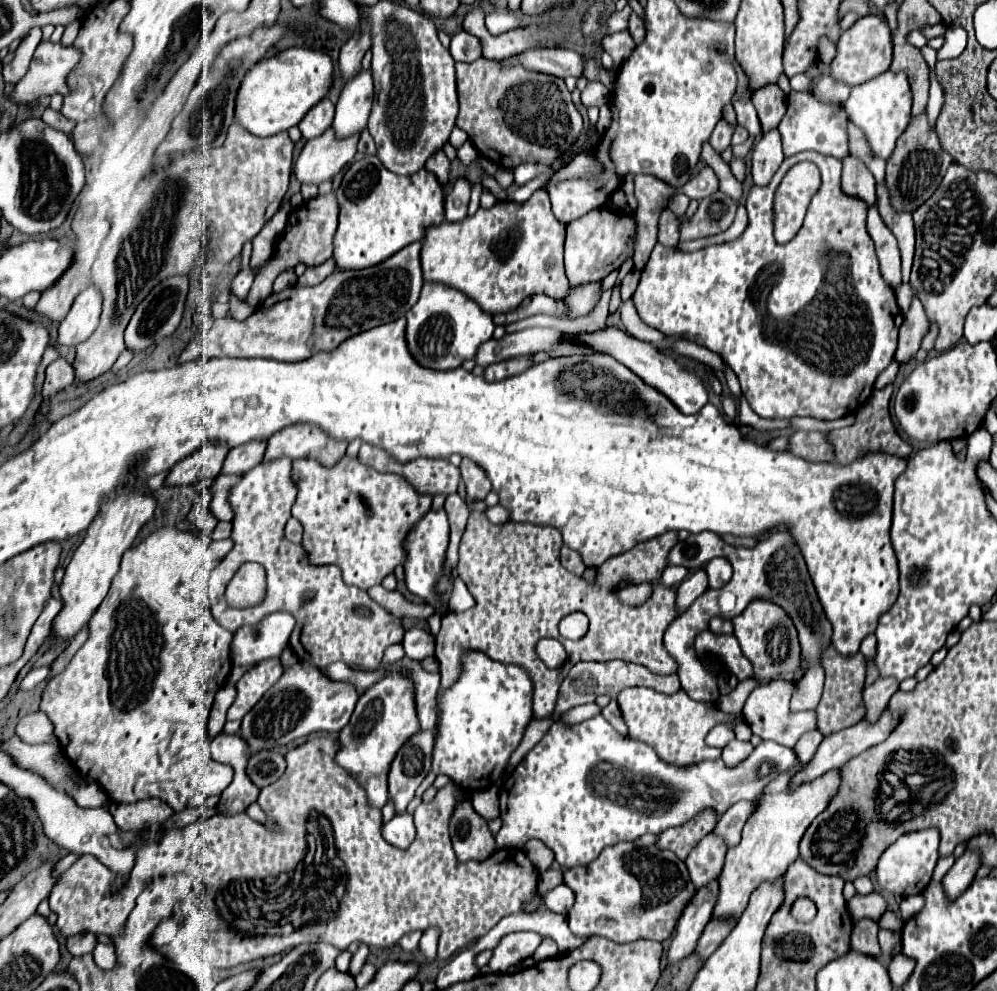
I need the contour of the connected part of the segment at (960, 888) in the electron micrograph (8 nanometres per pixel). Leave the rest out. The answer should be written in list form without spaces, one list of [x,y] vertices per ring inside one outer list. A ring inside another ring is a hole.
[[[965,849],[965,853],[955,859],[955,865],[943,877],[943,887],[947,897],[957,899],[971,885],[979,867],[981,867],[981,853]]]

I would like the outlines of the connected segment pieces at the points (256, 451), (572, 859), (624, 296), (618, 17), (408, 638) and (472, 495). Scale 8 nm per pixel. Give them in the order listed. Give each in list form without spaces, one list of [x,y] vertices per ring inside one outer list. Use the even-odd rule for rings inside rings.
[[[255,441],[255,443],[245,443],[241,447],[233,447],[223,463],[223,473],[243,475],[245,471],[253,469],[263,461],[265,449],[267,449],[267,441]]]
[[[603,715],[591,717],[577,725],[553,721],[545,737],[523,757],[511,777],[499,791],[501,829],[495,835],[499,849],[521,849],[529,839],[541,839],[555,855],[561,867],[591,863],[603,847],[619,841],[635,841],[645,833],[661,833],[671,827],[685,825],[695,815],[711,809],[721,817],[733,803],[745,799],[755,801],[761,791],[781,773],[797,763],[797,755],[779,743],[761,741],[753,753],[735,767],[727,767],[721,759],[701,761],[691,767],[665,763],[645,743],[619,735]]]
[[[631,269],[631,271],[625,275],[623,283],[621,283],[621,301],[623,301],[623,303],[631,299],[637,283],[639,283],[639,271],[637,271],[637,269]]]
[[[626,6],[623,11],[617,11],[617,13],[613,13],[613,15],[609,17],[609,21],[607,21],[607,33],[615,33],[617,29],[619,29],[619,31],[627,29],[629,15],[631,15],[630,6]]]
[[[415,626],[407,630],[404,634],[402,645],[405,656],[422,661],[428,656],[434,655],[435,637],[420,626]]]
[[[463,459],[461,461],[461,477],[465,483],[465,493],[467,493],[467,503],[473,501],[483,501],[487,497],[487,493],[491,491],[491,483],[485,475],[485,471],[481,467],[477,467],[477,463],[473,463],[471,459]]]

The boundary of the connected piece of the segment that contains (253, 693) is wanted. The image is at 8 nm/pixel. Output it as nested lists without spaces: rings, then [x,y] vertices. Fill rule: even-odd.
[[[267,659],[257,663],[257,667],[253,667],[247,675],[243,675],[237,682],[237,699],[231,705],[227,719],[243,719],[243,715],[263,697],[263,693],[273,687],[273,683],[277,683],[277,679],[281,677],[281,663],[279,659]]]

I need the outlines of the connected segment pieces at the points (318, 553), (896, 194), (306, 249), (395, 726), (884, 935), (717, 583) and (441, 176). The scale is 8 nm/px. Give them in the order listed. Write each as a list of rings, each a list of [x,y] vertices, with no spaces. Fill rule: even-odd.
[[[345,455],[337,465],[323,467],[315,459],[295,459],[291,469],[291,479],[297,483],[297,499],[293,503],[293,517],[301,521],[305,533],[301,547],[305,555],[309,555],[309,563],[313,565],[337,565],[343,571],[343,579],[347,585],[355,585],[359,589],[369,589],[379,585],[385,575],[393,573],[397,565],[403,565],[405,551],[403,539],[409,533],[409,527],[431,509],[431,495],[421,495],[413,489],[413,485],[401,475],[379,473],[367,465],[363,465],[357,457]]]
[[[921,113],[911,119],[905,133],[899,137],[895,151],[887,159],[887,187],[891,191],[891,203],[897,211],[915,211],[933,191],[939,187],[947,167],[949,167],[951,155],[941,149],[939,137],[933,129],[933,125],[927,119],[927,113]]]
[[[319,193],[317,197],[309,199],[307,203],[303,203],[301,207],[295,209],[295,215],[291,215],[287,219],[287,225],[279,235],[273,257],[255,275],[253,287],[251,287],[249,297],[247,297],[247,303],[251,307],[259,307],[271,295],[271,285],[277,279],[277,275],[281,275],[283,271],[295,269],[297,263],[305,263],[307,267],[315,267],[315,265],[325,263],[331,257],[331,253],[333,253],[333,235],[335,235],[335,229],[337,229],[337,213],[339,213],[339,207],[337,207],[335,193],[327,193],[327,195]]]
[[[391,669],[381,681],[371,685],[357,701],[349,725],[339,733],[341,751],[337,753],[337,763],[345,767],[367,791],[369,805],[381,809],[387,803],[387,773],[393,755],[409,739],[409,735],[419,731],[419,717],[415,709],[415,687],[407,671]]]
[[[881,928],[878,932],[878,941],[881,951],[883,951],[880,961],[888,965],[892,959],[891,949],[893,949],[895,945],[899,945],[899,933],[891,933],[890,930]]]
[[[723,557],[711,559],[711,561],[705,565],[705,573],[707,573],[707,577],[709,577],[709,587],[711,587],[711,589],[719,589],[719,587],[723,587],[723,583],[727,583],[727,581],[731,579],[729,561],[723,559]]]
[[[439,151],[437,155],[433,155],[433,159],[429,159],[429,163],[425,165],[427,171],[433,171],[433,175],[437,177],[437,181],[445,187],[449,183],[449,159],[445,157],[443,151]]]

